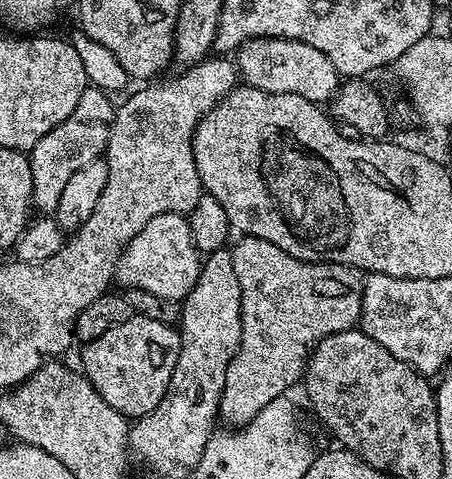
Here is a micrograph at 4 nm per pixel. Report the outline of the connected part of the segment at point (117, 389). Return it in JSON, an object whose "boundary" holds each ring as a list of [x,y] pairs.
{"boundary":[[[134,314],[127,322],[107,330],[107,334],[99,334],[99,338],[80,349],[80,371],[107,406],[119,410],[126,418],[146,416],[167,394],[180,349],[181,333],[174,325]]]}

